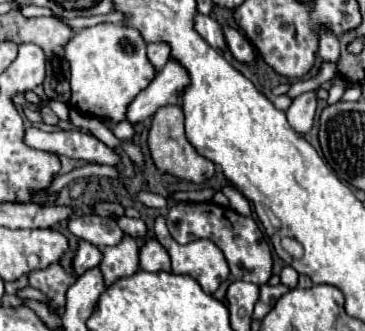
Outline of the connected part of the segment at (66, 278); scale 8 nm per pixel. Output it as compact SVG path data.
M52 264L48 268L42 268L30 274L30 286L48 294L48 298L52 300L50 310L64 304L66 290L72 286L72 282L74 282L74 276L70 276L60 264Z

